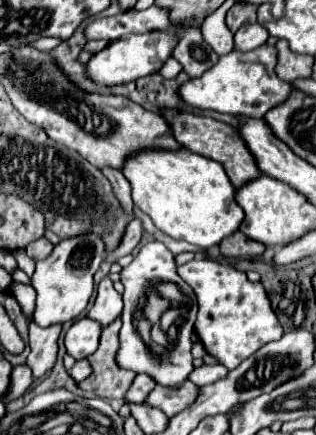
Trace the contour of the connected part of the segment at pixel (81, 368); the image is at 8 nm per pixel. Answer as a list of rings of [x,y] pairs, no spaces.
[[[84,359],[84,361],[76,361],[74,363],[74,367],[68,371],[68,375],[76,381],[76,383],[80,383],[80,381],[84,381],[88,375],[90,375],[90,363]]]

